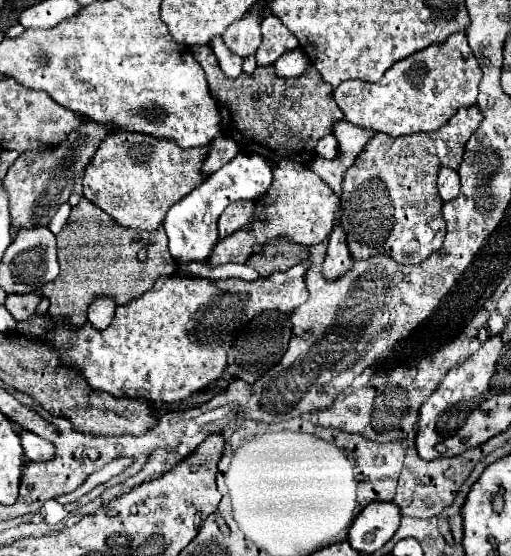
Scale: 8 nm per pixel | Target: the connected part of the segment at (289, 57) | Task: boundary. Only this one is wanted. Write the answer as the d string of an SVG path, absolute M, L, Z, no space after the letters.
M294 49L294 51L284 53L284 55L274 63L274 67L276 67L278 77L300 77L300 75L306 71L308 63L310 63L308 57L306 57L300 49Z

